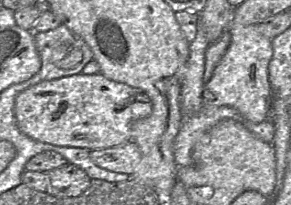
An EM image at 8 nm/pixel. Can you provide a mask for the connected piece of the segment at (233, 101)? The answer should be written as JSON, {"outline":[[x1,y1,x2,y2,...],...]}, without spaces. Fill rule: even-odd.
{"outline":[[232,21,227,31,231,35,230,45,212,78,204,85,202,107,233,107,247,120,260,123,271,118,272,89,268,66,273,55,272,41,262,35,256,25,242,26]]}

